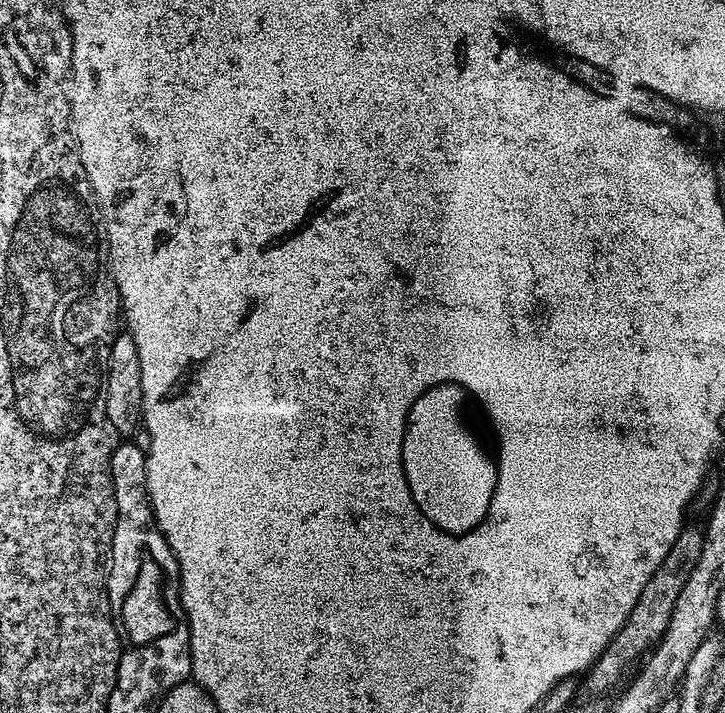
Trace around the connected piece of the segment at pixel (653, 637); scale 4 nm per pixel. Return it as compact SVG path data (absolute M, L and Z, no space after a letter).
M681 527L674 546L670 546L670 554L666 554L662 566L658 566L650 582L646 582L642 594L638 594L638 602L634 602L634 610L630 610L626 622L614 634L612 641L604 647L604 653L594 661L587 672L583 673L583 691L585 688L592 696L604 696L607 692L614 691L616 687L619 689L620 679L632 667L633 669L637 667L636 659L640 655L643 657L666 634L670 618L674 614L674 606L678 606L678 594L682 594L686 578L699 566L704 545L704 532L701 529L688 527Z

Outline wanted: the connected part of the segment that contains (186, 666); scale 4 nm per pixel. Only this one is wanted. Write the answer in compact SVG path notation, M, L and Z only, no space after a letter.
M132 442L122 443L126 444L115 445L114 454L110 458L110 474L116 503L116 526L112 534L110 566L118 566L118 560L122 560L122 532L128 532L128 536L140 536L142 544L150 548L152 556L156 556L152 560L152 566L162 566L162 590L172 590L174 604L166 605L170 606L170 624L166 625L166 634L156 634L154 638L142 642L134 642L134 638L127 640L130 646L125 647L120 654L123 661L120 684L160 684L160 688L168 691L168 684L173 687L176 683L183 683L192 674L188 622L184 618L184 607L180 605L180 571L166 538L156 528L156 519L152 517L152 507L146 490L145 449L141 445L139 448L136 444L128 444Z

